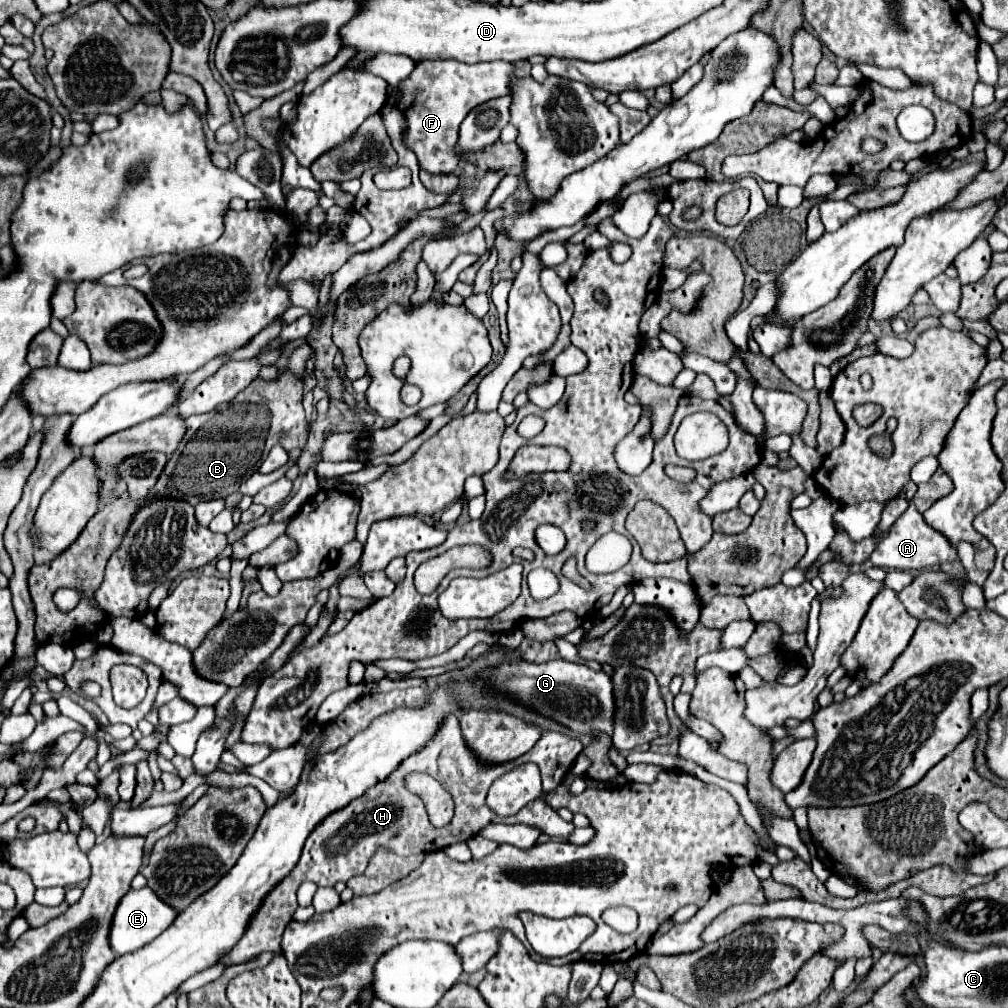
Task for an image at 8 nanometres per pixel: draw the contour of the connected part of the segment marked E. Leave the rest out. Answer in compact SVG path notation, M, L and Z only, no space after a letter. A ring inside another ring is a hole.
M143 887L137 891L131 889L121 899L121 903L117 907L117 917L113 917L113 927L111 927L111 935L109 935L109 943L111 943L113 951L117 955L125 955L125 953L133 953L133 951L145 947L175 921L177 913L179 911L175 907L161 901L155 891L149 891L149 887Z

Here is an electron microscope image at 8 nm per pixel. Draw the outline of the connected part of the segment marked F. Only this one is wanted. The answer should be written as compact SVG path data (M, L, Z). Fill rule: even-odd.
M435 61L435 63L419 63L417 71L429 69L429 77L415 81L415 73L413 79L409 79L409 83L401 83L401 101L399 101L399 109L405 111L407 117L407 131L405 131L405 143L407 147L417 155L419 165L429 171L429 173L453 173L457 169L457 155L453 155L453 147L457 145L457 133L459 133L459 125L461 121L467 117L467 113L501 95L509 93L509 79L513 77L513 65L511 63L501 63L501 61L489 61L489 63L477 63L477 65L467 65L467 63L457 63L457 61Z

